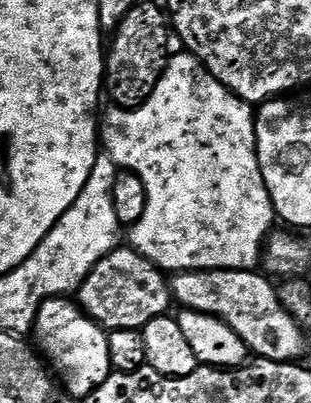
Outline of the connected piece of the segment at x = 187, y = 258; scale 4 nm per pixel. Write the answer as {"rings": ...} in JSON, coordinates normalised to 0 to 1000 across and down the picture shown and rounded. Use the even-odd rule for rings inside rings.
{"rings":[[[608,127],[563,129],[547,144],[540,166],[502,206],[502,226],[444,270],[386,270],[354,266],[322,290],[322,360],[331,372],[367,397],[383,422],[431,429],[463,454],[476,484],[476,514],[463,514],[463,533],[415,571],[415,605],[450,633],[463,633],[479,648],[508,660],[537,680],[614,677],[646,667],[797,667],[807,672],[833,665],[849,638],[849,610],[887,558],[881,506],[862,484],[862,464],[849,454],[849,434],[836,424],[836,395],[823,365],[823,288],[820,263],[801,261],[785,246],[772,246],[720,206],[707,206],[678,186],[640,141],[624,141]]]}

